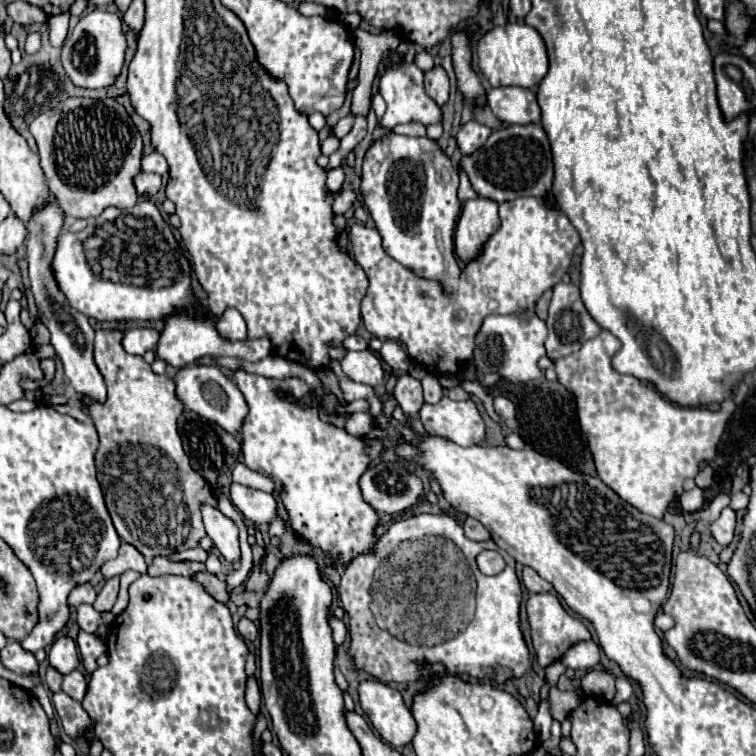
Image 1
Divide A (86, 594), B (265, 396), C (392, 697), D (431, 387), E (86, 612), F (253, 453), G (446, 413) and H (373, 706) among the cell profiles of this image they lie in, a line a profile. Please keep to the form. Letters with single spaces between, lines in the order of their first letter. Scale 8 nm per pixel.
A
B F
C H
D
E
G

